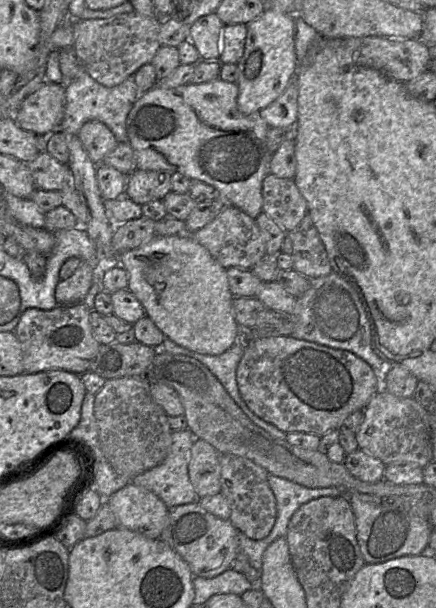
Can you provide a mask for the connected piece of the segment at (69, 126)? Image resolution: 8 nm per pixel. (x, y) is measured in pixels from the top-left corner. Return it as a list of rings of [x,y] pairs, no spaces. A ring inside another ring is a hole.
[[[85,70],[65,87],[64,117],[59,126],[59,131],[77,135],[80,128],[88,121],[97,120],[104,123],[114,134],[118,143],[128,141],[126,132],[127,116],[137,98],[142,94],[134,80],[134,74],[122,83],[106,87],[95,81]]]

